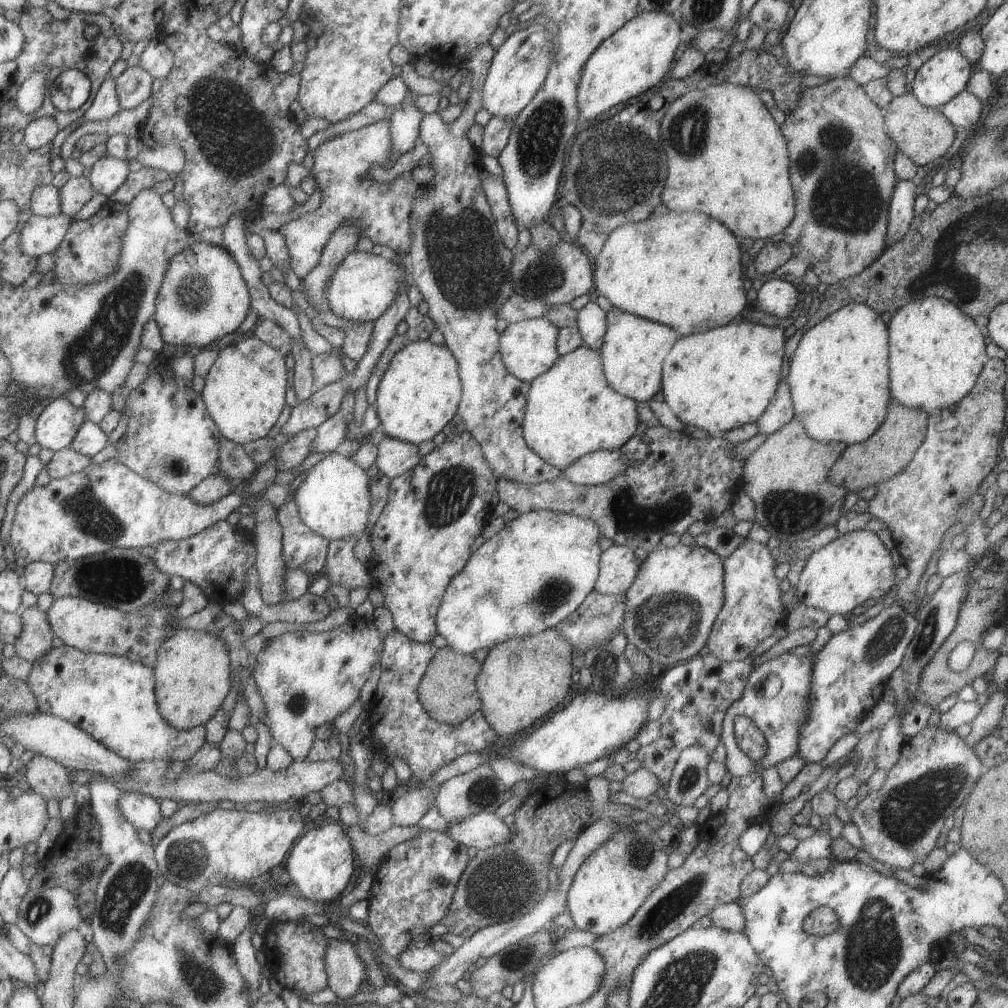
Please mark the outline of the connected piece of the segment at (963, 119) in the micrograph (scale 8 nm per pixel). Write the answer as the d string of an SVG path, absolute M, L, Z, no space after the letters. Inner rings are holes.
M964 89L960 94L945 102L939 110L952 126L971 130L981 116L982 106L979 98Z

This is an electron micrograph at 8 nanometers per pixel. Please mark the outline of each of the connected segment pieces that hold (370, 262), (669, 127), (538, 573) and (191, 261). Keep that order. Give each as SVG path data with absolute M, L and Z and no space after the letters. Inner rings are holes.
M352 251L338 264L327 282L325 288L327 309L347 321L373 322L392 304L404 276L403 266L395 264L393 260L385 260L371 253Z
M729 82L717 84L717 86L707 86L705 89L694 89L675 98L675 101L671 102L666 109L659 128L659 138L661 138L663 150L665 150L665 158L667 158L667 180L665 180L665 188L661 190L661 204L665 204L669 210L675 210L675 212L699 210L699 212L703 212L703 214L707 214L711 218L717 216L727 228L733 228L731 234L735 234L739 238L750 237L753 240L759 239L762 241L766 237L780 234L785 230L794 218L795 200L788 174L786 141L781 135L780 126L775 124L768 111L764 103L759 99L758 94L751 88L733 85Z
M545 509L520 513L473 550L463 568L451 578L435 617L436 632L455 652L471 655L479 648L490 649L507 639L553 628L594 589L601 554L599 539L599 530L591 520Z
M196 240L193 245L175 254L168 263L166 274L164 275L155 302L155 313L153 320L157 324L162 340L167 345L173 347L183 346L194 351L213 348L228 333L233 333L243 322L249 309L249 294L247 286L241 277L239 266L223 247L208 244L207 242ZM198 279L204 287L204 297L202 303L196 307L188 307L186 300L181 299L181 288L187 283Z

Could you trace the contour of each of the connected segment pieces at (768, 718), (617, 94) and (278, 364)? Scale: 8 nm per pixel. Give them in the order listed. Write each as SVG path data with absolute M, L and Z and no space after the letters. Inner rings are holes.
M788 653L760 662L747 675L741 697L727 708L722 721L720 742L724 745L724 764L731 777L743 777L752 771L761 772L794 756L797 751L799 732L810 714L811 657L797 657ZM745 716L757 726L766 741L766 756L759 762L751 761L738 747L734 738L734 719Z
M640 11L614 34L603 40L584 63L576 89L579 120L587 122L611 107L625 103L661 84L672 67L680 40L680 25L662 11Z
M250 334L218 350L215 362L204 376L201 394L221 437L239 445L267 437L285 405L287 370L284 358Z

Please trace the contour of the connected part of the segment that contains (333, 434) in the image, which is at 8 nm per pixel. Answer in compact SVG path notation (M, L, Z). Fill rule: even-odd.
M347 390L338 409L339 412L319 424L316 429L316 436L310 446L311 453L334 452L335 448L346 440L346 420L352 417L354 393Z

